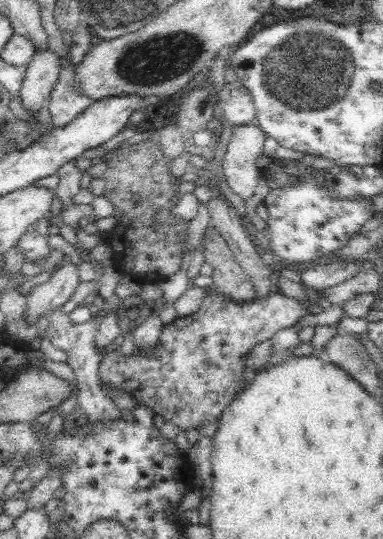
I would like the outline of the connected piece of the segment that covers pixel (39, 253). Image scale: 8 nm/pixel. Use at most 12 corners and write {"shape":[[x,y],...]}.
{"shape":[[47,217],[32,223],[16,245],[41,266],[52,249]]}

